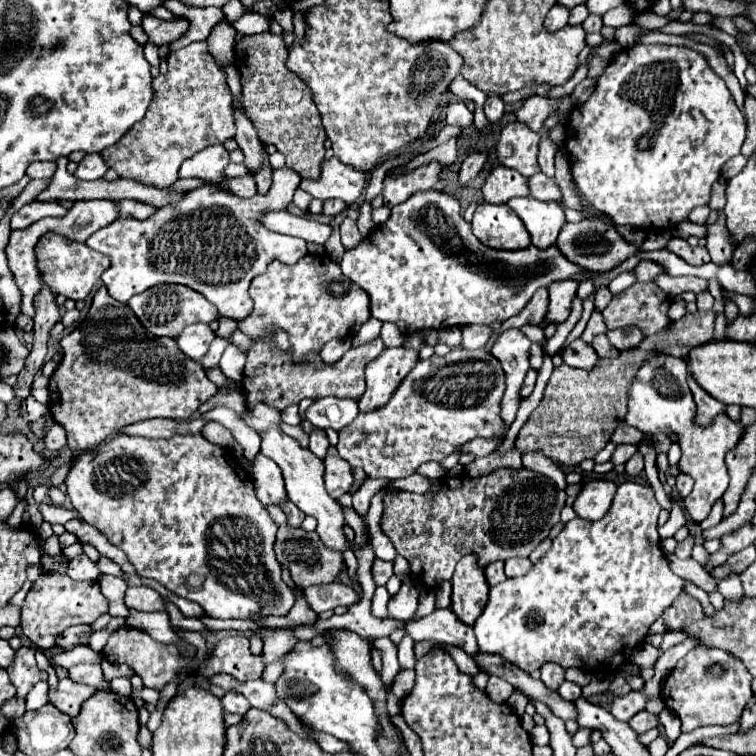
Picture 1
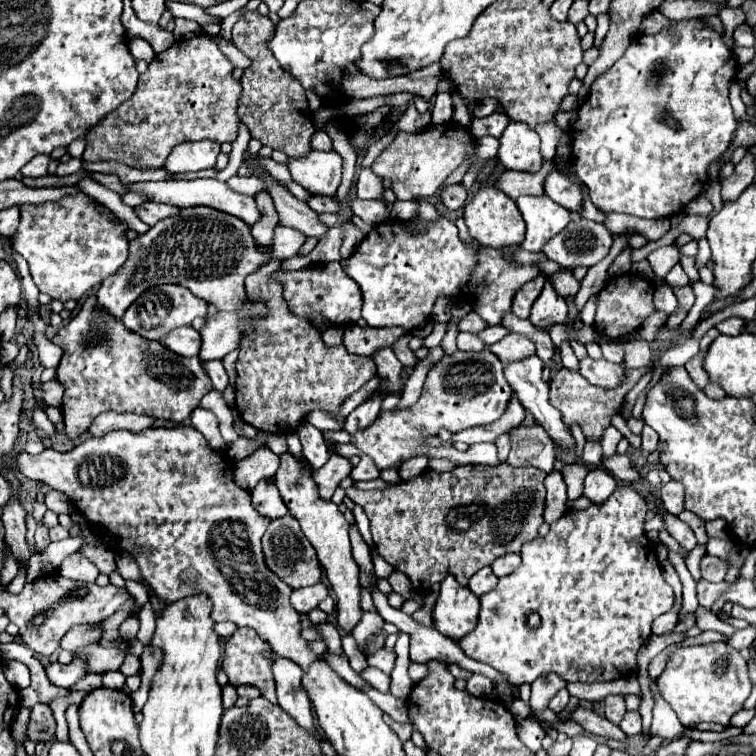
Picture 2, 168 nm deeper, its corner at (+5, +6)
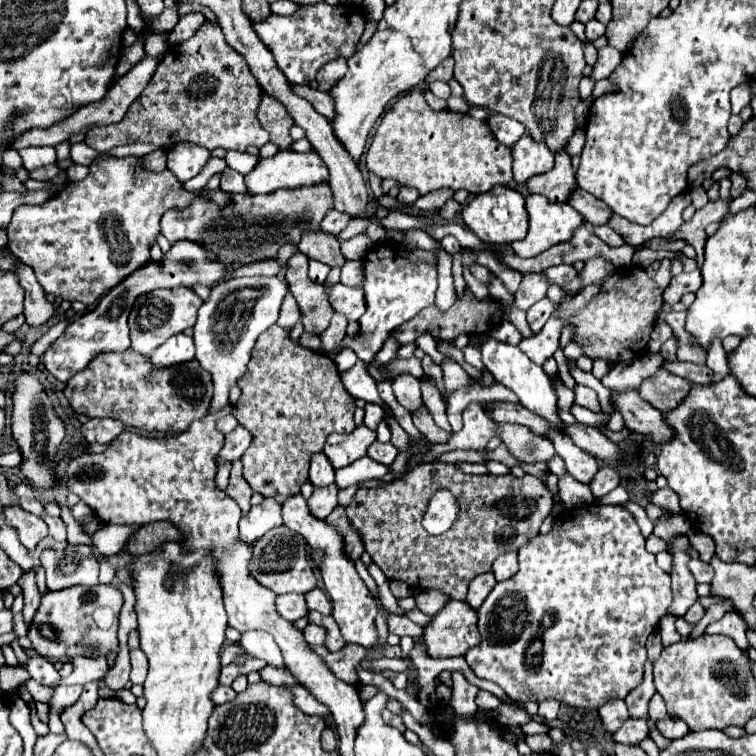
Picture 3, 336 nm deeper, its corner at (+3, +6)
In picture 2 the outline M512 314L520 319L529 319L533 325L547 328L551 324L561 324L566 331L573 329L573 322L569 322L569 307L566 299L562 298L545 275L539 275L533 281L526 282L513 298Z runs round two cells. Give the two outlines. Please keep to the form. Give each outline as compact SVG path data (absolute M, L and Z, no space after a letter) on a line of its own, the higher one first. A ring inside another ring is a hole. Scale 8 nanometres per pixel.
M539 275L533 281L526 282L524 286L519 289L516 297L513 298L512 314L520 319L529 319L531 307L539 294L541 294L543 285L546 284L547 276Z
M546 279L541 294L531 307L529 321L538 327L547 328L551 324L561 324L566 331L573 329L573 322L569 322L569 307L566 299L562 298Z

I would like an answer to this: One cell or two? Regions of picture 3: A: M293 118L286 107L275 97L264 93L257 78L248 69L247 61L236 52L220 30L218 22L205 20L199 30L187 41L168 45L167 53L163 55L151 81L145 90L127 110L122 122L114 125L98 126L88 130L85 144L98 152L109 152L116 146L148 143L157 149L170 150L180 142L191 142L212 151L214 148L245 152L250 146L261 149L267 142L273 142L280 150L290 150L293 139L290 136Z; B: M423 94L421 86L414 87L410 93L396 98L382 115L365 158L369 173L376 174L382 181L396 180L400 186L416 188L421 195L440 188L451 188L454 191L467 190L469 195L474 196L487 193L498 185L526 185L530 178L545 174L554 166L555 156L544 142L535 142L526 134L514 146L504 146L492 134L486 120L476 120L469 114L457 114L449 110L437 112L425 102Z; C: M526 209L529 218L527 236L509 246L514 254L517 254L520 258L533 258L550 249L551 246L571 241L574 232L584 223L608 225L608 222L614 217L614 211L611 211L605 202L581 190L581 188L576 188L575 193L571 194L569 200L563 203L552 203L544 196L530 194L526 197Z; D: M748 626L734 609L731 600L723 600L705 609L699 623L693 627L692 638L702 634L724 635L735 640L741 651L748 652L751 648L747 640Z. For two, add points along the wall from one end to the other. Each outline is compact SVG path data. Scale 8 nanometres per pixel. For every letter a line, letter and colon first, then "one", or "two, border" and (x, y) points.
A: two, border (263, 92), (259, 99), (255, 117), (268, 134), (270, 140)
B: two, border (511, 147), (511, 165), (513, 183)
C: two, border (565, 202), (572, 205), (586, 222)
D: two, border (734, 610), (726, 612), (719, 619), (710, 623), (705, 628), (704, 633)

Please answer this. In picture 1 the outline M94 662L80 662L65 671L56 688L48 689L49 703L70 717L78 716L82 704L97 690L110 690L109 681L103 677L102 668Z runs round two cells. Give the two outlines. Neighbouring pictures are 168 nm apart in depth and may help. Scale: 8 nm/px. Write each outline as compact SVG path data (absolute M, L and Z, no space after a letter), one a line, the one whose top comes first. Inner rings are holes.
M80 662L65 671L65 675L78 684L86 684L97 690L110 690L109 681L103 677L100 664L98 663L98 666L96 666L94 662Z
M66 675L58 679L56 688L48 689L49 703L70 717L78 716L82 704L97 691L86 684L73 682Z

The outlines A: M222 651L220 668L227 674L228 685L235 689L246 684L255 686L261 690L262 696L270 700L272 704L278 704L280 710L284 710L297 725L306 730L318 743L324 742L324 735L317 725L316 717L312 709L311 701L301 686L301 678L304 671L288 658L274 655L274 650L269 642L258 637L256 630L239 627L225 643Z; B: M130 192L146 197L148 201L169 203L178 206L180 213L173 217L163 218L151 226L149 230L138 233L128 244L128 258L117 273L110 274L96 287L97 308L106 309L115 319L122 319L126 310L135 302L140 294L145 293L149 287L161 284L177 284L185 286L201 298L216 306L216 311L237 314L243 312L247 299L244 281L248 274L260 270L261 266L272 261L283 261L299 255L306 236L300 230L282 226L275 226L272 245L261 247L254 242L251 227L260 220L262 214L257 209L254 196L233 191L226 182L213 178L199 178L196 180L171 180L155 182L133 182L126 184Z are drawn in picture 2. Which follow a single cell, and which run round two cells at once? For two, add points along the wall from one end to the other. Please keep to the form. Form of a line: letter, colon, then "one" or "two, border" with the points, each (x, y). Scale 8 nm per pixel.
A: two, border (273, 654), (270, 660), (275, 685), (275, 697), (278, 703)
B: two, border (179, 208), (192, 205), (208, 205), (217, 210), (236, 215), (250, 227)

